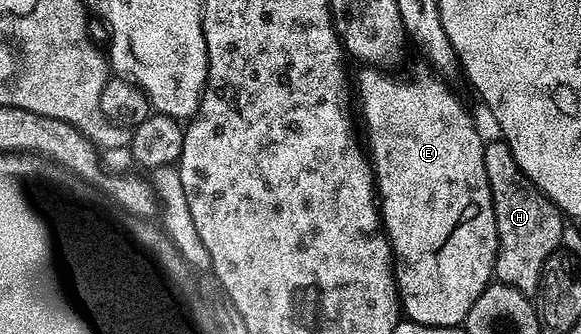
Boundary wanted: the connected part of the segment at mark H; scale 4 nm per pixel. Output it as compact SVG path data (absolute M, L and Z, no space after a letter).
M496 144L485 145L482 161L483 181L489 190L493 229L497 233L497 252L493 254L493 277L500 284L509 285L518 294L536 294L545 261L560 250L557 248L561 245L562 218L536 192L530 191L522 184L515 172L509 150L504 144Z

